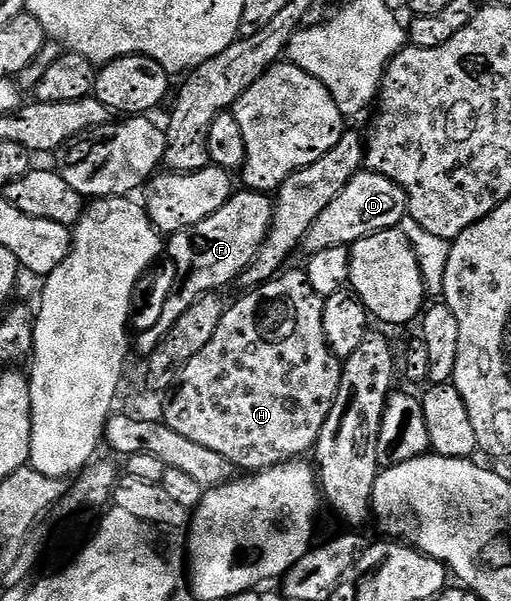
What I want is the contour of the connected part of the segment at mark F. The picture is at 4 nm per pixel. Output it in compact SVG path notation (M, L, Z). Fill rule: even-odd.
M237 190L219 210L204 216L190 231L172 233L167 240L167 260L169 256L177 271L177 285L170 290L153 328L147 329L138 340L136 337L136 351L138 348L142 357L149 356L196 300L220 293L220 288L227 287L232 280L234 283L259 254L272 221L273 200L266 193Z

